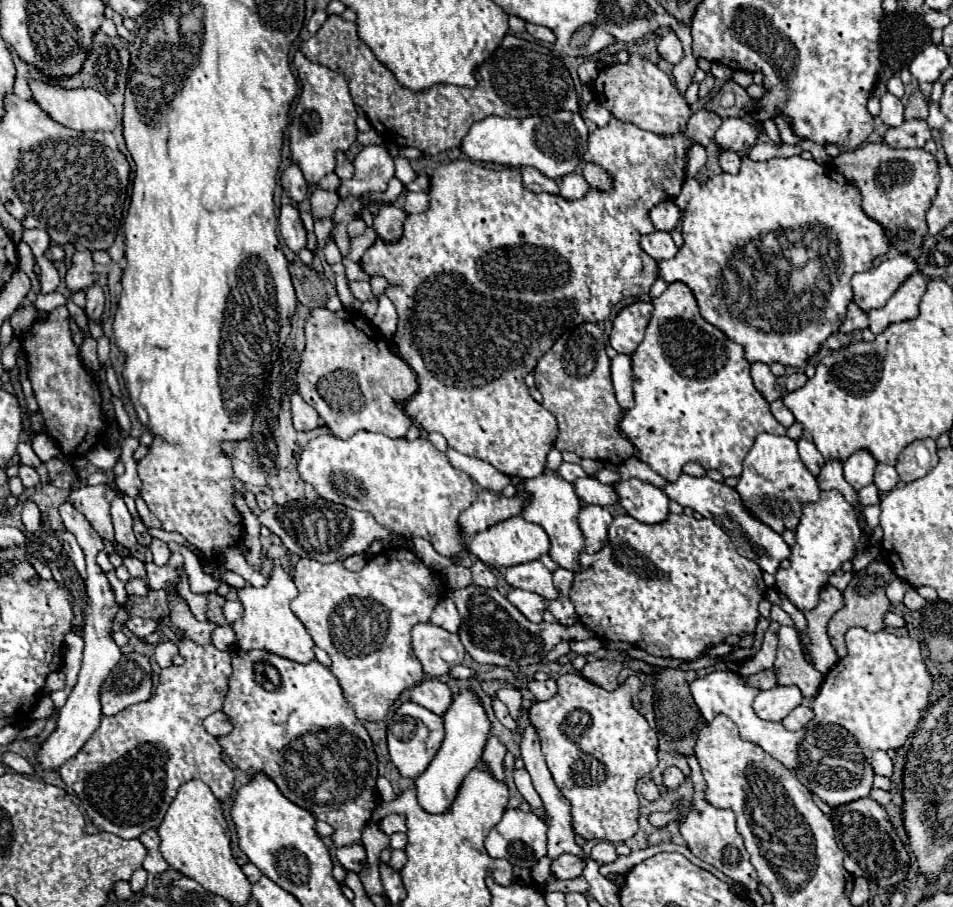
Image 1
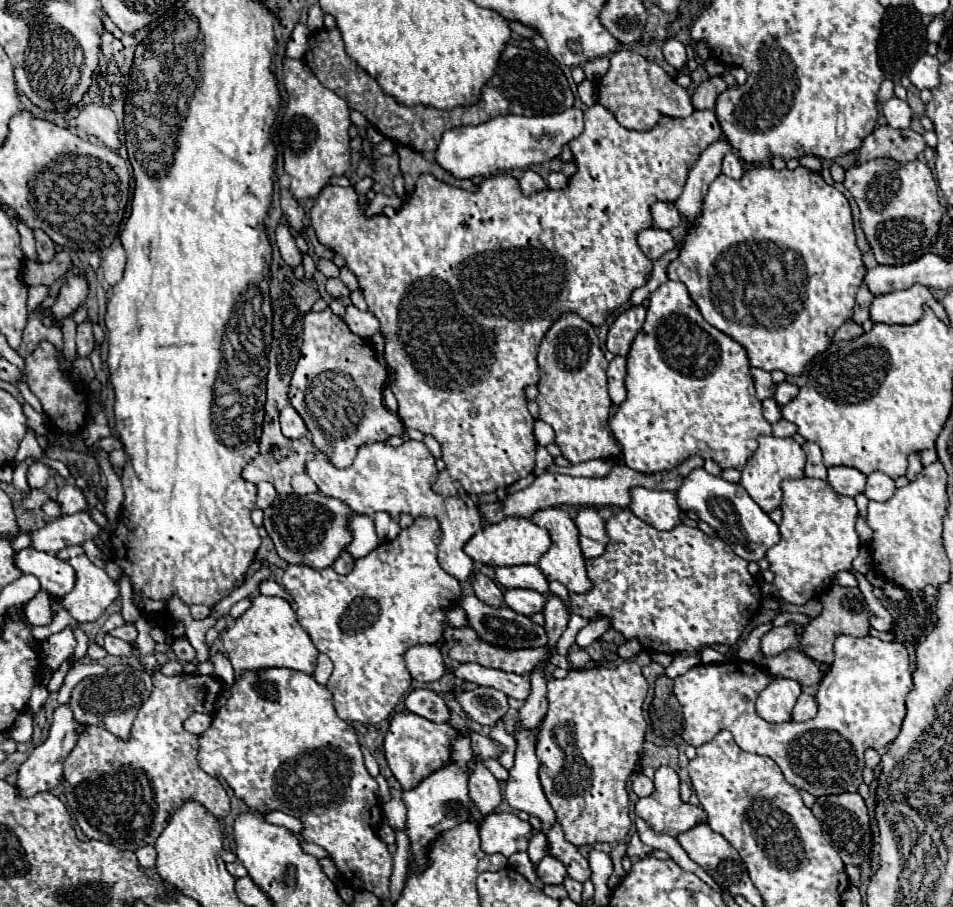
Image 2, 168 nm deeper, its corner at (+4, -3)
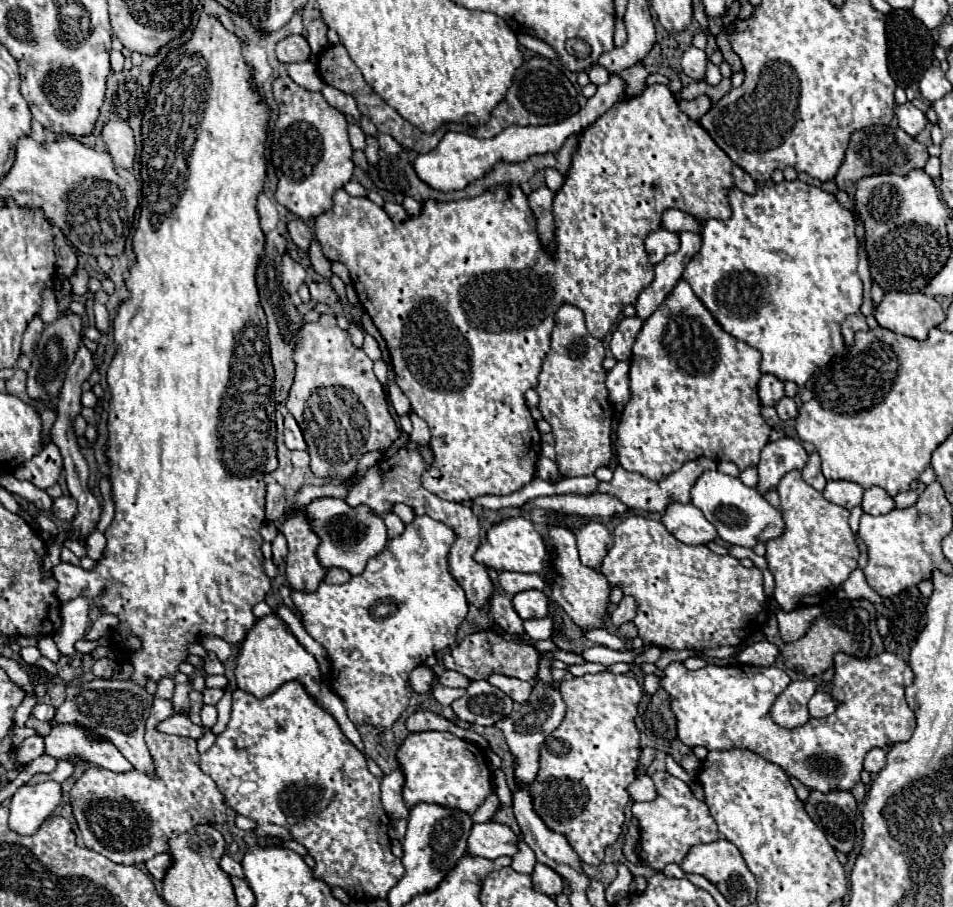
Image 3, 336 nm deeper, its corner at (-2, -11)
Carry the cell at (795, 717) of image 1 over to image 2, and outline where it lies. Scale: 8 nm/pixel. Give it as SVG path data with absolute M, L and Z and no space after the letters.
M801 693L797 699L797 705L793 707L793 719L795 721L807 721L817 715L817 701L813 695Z

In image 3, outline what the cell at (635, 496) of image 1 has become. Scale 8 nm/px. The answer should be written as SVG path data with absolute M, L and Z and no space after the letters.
M669 503L661 515L661 523L671 535L687 545L705 545L717 537L715 527L691 503Z

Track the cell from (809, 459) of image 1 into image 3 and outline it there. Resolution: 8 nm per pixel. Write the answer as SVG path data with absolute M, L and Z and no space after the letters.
M811 453L811 455L809 455L809 463L803 467L801 473L803 473L803 479L805 479L811 487L815 487L817 491L823 491L823 489L825 489L827 479L825 479L823 473L821 473L819 453Z

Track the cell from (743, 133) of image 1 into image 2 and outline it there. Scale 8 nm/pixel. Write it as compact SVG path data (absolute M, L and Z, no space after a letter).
M721 139L719 143L713 143L701 153L699 161L689 171L683 193L675 201L677 211L687 219L687 229L695 227L697 223L695 219L699 219L701 215L701 205L707 195L707 189L721 173L721 161L723 161L723 155L727 155L727 151L733 151L733 149L725 139Z

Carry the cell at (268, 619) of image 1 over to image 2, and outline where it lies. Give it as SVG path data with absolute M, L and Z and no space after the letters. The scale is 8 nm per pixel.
M255 597L253 605L239 619L235 619L233 627L225 629L221 639L227 657L235 669L235 679L239 679L245 671L259 671L271 667L287 667L313 675L317 665L317 647L309 639L307 631L297 623L291 605L281 597Z

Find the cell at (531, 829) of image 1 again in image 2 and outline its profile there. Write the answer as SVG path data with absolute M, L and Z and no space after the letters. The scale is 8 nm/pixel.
M491 813L481 819L479 837L481 837L481 849L487 855L503 853L505 857L509 857L517 851L527 849L531 837L531 825L521 821L513 813Z

